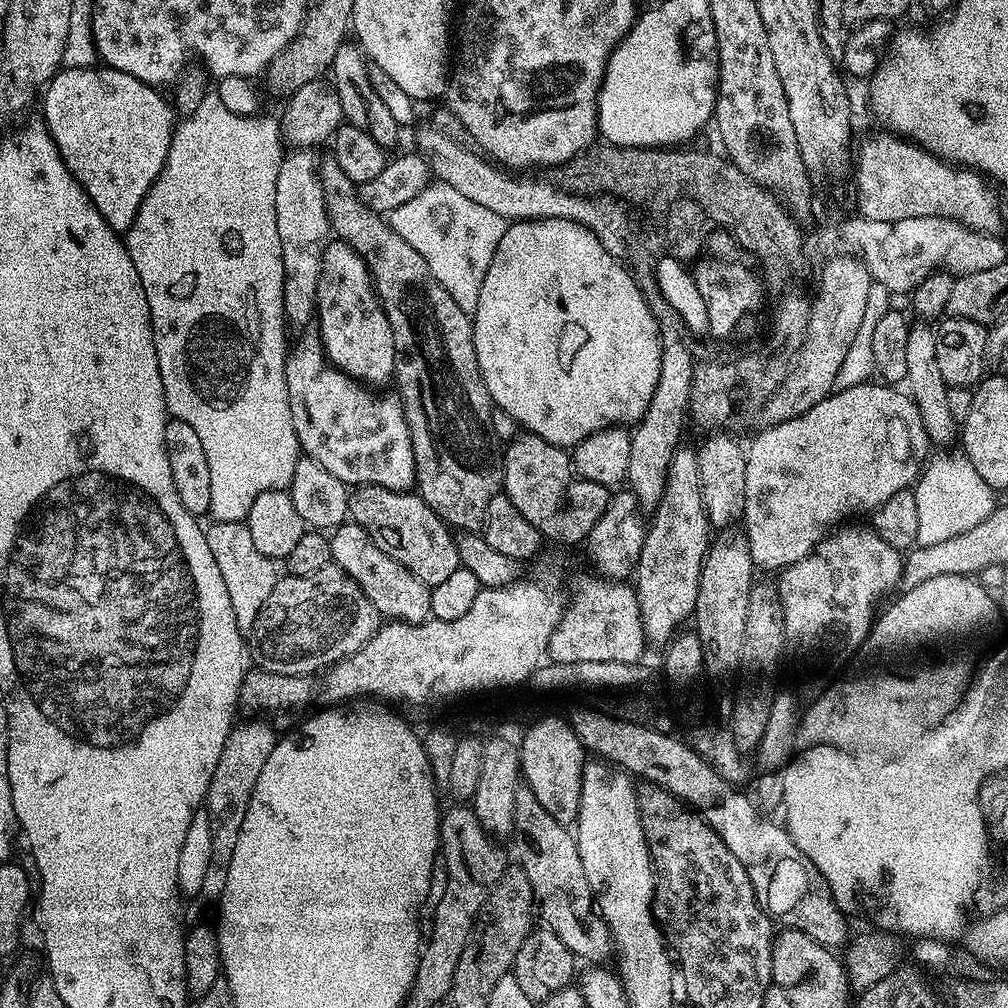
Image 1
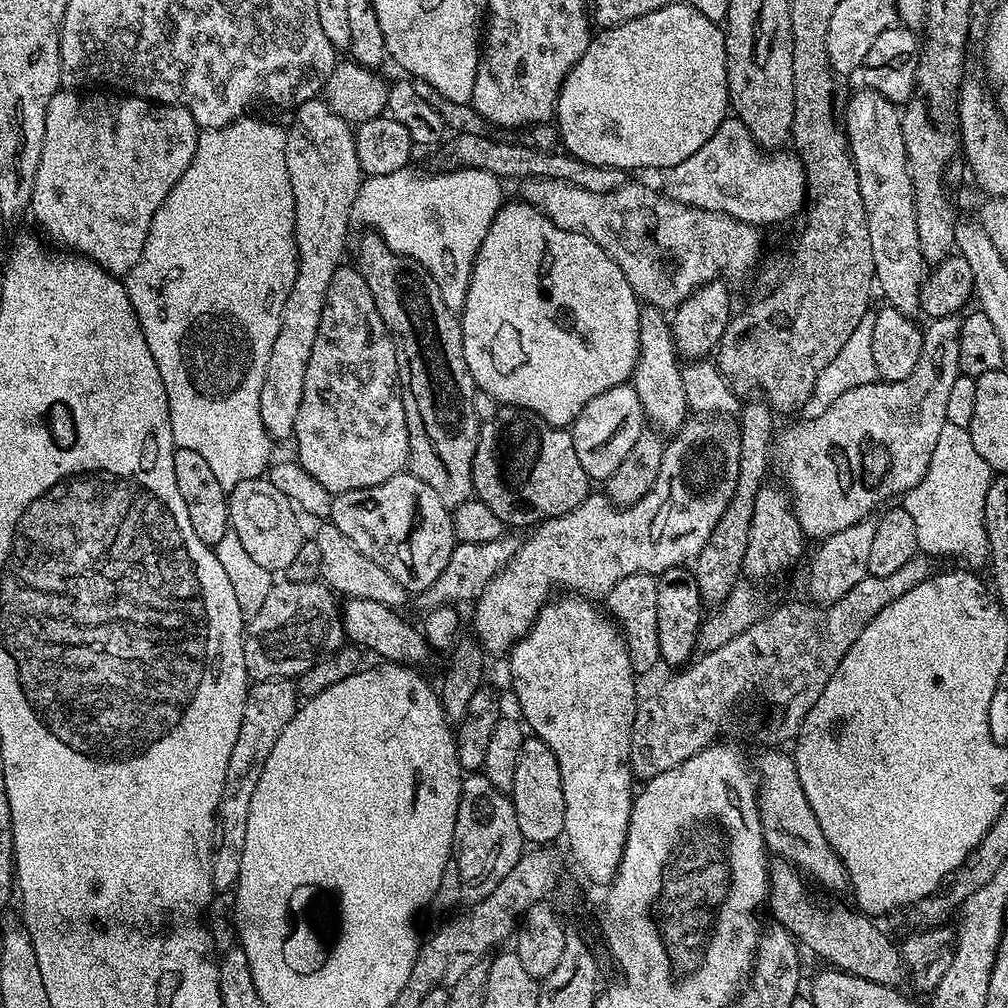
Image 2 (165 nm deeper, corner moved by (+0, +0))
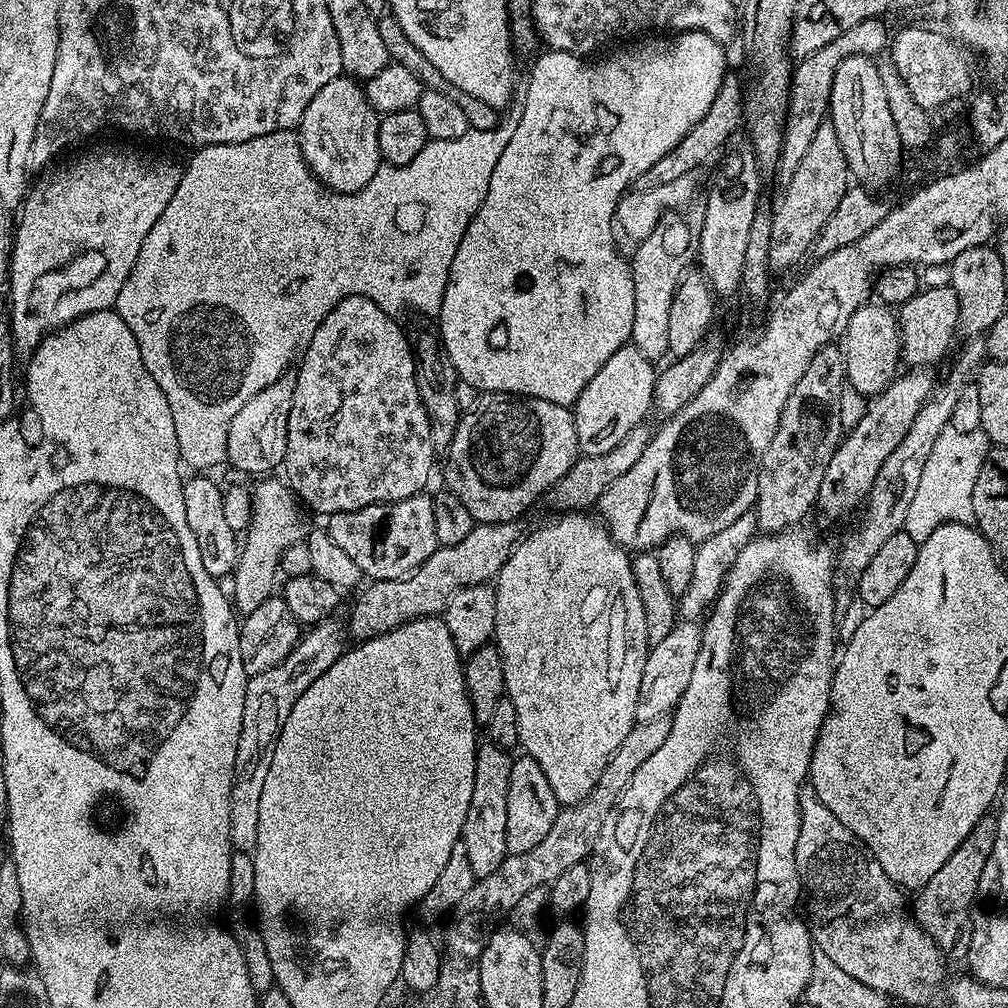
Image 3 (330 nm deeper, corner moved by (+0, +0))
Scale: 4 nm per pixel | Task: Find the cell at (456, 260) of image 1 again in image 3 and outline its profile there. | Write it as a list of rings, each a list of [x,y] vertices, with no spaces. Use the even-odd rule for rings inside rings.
[[[497,126],[490,130],[469,128],[466,134],[462,134],[462,138],[454,138],[453,140],[429,139],[428,144],[422,146],[418,158],[414,158],[414,162],[409,164],[381,163],[380,169],[374,174],[374,178],[370,178],[370,182],[366,182],[366,186],[362,186],[362,190],[357,192],[334,192],[325,184],[321,184],[319,178],[308,169],[308,163],[305,162],[300,149],[300,137],[292,130],[275,132],[274,134],[262,134],[258,138],[250,138],[246,142],[238,142],[237,144],[211,144],[205,148],[195,149],[189,155],[192,157],[189,158],[188,165],[186,163],[183,165],[180,180],[176,183],[176,189],[174,190],[174,198],[170,198],[166,210],[162,210],[162,218],[158,218],[158,222],[154,222],[154,226],[150,226],[150,234],[146,234],[146,242],[142,242],[142,250],[138,250],[138,262],[134,262],[134,270],[130,270],[130,278],[126,278],[126,286],[122,286],[114,305],[114,310],[122,318],[122,322],[126,322],[126,326],[130,326],[130,334],[134,334],[134,338],[138,342],[138,350],[142,350],[142,362],[146,362],[146,370],[150,370],[154,382],[158,382],[158,386],[162,386],[162,394],[166,394],[166,402],[170,402],[170,414],[174,418],[174,434],[178,438],[181,461],[187,467],[189,464],[192,470],[212,470],[208,468],[214,467],[215,464],[221,463],[223,465],[227,461],[228,431],[234,414],[238,414],[238,410],[242,410],[242,406],[246,406],[246,402],[250,402],[250,398],[254,398],[254,394],[258,394],[258,390],[266,390],[266,386],[278,382],[280,377],[289,371],[288,363],[292,359],[292,363],[297,359],[298,353],[303,349],[304,345],[310,342],[314,330],[318,330],[318,326],[326,318],[326,314],[330,314],[330,310],[334,310],[334,306],[338,306],[338,302],[342,302],[342,298],[365,296],[373,300],[383,312],[388,313],[393,318],[399,317],[399,312],[404,312],[407,308],[413,308],[414,311],[421,312],[424,316],[435,317],[442,306],[442,298],[448,281],[448,271],[454,262],[454,254],[458,254],[458,242],[462,242],[462,234],[466,234],[474,214],[482,206],[482,202],[486,198],[486,190],[490,190],[490,174],[494,174],[494,166],[498,166],[498,158],[502,158],[502,150],[506,150],[506,142],[510,142],[511,137],[511,127]]]

